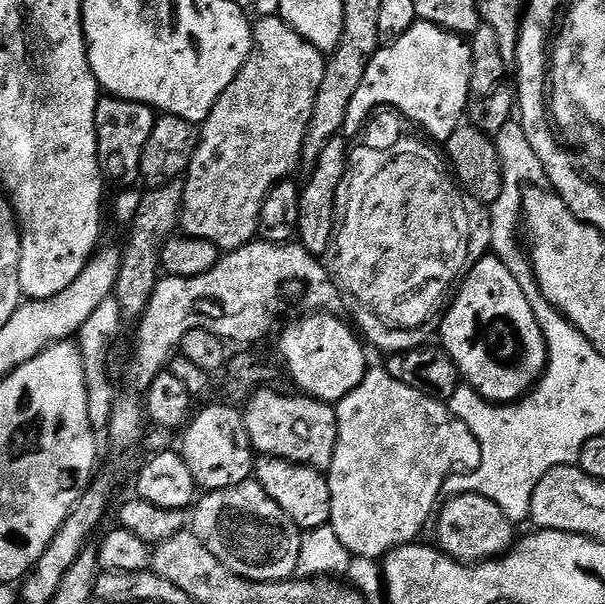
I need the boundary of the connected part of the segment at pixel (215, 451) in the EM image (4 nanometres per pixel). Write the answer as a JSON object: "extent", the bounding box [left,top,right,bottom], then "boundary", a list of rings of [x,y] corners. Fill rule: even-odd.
{"extent":[180,404,256,491],"boundary":[[[225,404],[210,405],[199,413],[197,410],[181,434],[183,435],[180,446],[182,458],[184,463],[188,463],[188,471],[192,471],[195,486],[202,491],[236,487],[251,480],[254,472],[256,454],[248,439],[244,419],[233,404]]]}

